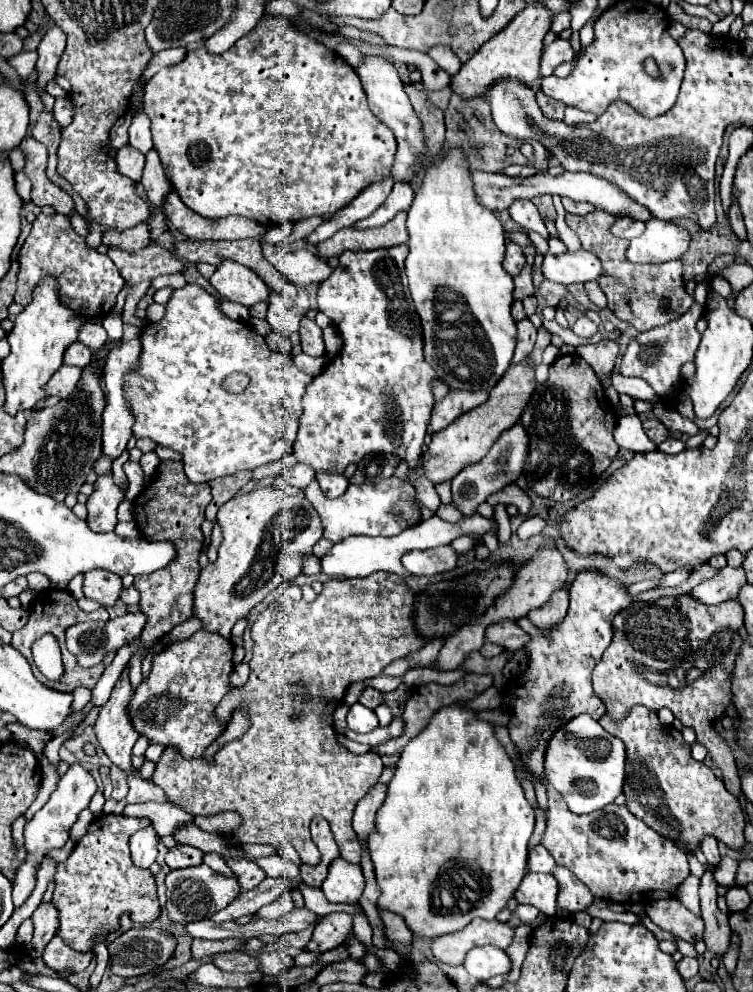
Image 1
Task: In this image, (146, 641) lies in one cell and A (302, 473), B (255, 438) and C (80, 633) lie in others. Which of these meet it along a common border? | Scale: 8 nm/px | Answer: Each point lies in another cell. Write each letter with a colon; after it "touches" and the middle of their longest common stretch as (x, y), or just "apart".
A: apart
B: touches (187, 476)
C: touches (144, 625)

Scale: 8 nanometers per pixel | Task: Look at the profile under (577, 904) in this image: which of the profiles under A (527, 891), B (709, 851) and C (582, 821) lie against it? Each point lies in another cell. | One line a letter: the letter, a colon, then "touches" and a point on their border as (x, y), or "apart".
A: touches (558, 889)
B: apart
C: touches (577, 879)

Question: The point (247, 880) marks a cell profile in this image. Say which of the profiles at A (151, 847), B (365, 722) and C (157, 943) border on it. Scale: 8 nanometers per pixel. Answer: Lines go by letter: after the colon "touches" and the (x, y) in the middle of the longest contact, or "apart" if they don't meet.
A: apart
B: apart
C: apart

